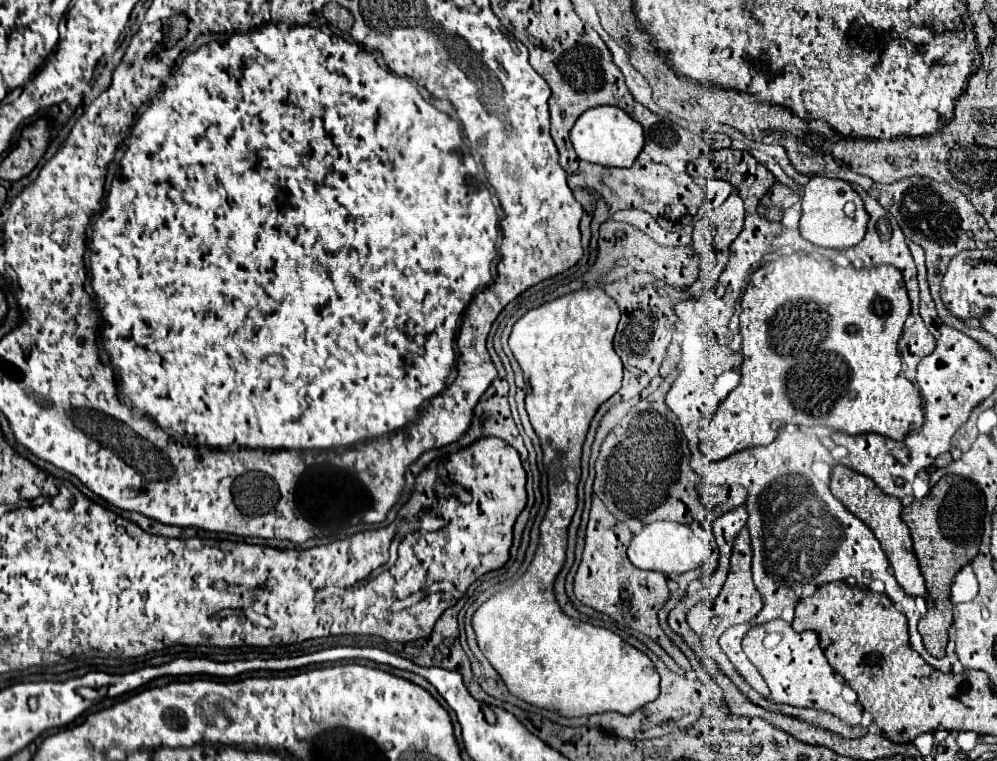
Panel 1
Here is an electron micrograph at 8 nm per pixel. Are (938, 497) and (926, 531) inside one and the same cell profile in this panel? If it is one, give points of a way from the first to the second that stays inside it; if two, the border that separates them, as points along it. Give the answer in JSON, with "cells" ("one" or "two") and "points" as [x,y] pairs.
{"cells":"one","points":[[934,525],[927,531]]}

